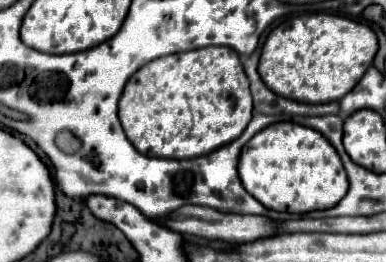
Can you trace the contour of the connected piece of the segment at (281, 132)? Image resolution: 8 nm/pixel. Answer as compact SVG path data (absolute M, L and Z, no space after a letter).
M291 121L265 127L243 147L239 177L243 187L273 211L309 213L329 209L347 193L347 175L335 147L319 131Z

